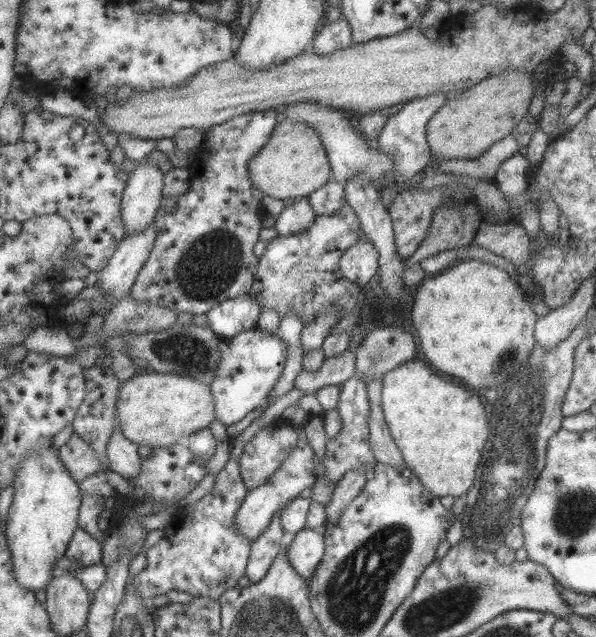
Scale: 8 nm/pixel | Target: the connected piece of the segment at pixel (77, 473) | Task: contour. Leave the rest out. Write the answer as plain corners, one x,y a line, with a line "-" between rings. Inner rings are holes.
73,434
58,450
58,459
64,463
68,475
80,482
94,472
102,472
102,465
90,445

